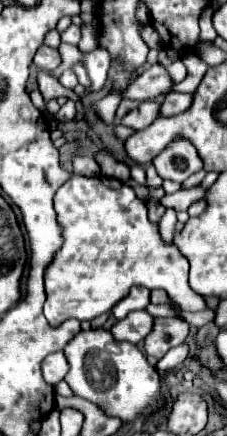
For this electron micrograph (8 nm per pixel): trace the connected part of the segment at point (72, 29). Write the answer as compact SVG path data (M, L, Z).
M71 24L63 35L61 35L61 41L63 43L71 43L71 45L78 45L81 39L81 30L78 26Z

